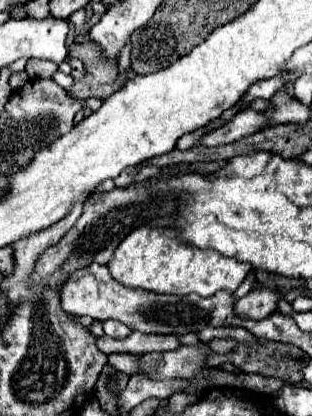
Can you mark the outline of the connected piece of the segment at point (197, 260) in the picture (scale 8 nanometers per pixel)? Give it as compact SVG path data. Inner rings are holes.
M138 227L120 243L120 247L116 247L108 269L120 285L130 289L172 295L198 293L200 297L212 297L220 289L236 291L252 265L224 257L212 249L184 245L176 239L170 227Z

